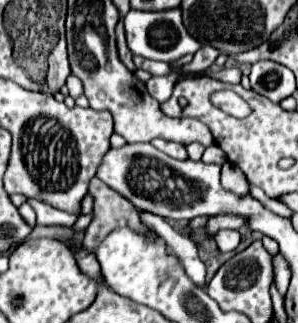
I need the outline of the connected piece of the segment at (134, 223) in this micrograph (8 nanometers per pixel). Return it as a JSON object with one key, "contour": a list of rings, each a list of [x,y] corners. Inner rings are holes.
{"contour":[[[99,178],[89,182],[89,194],[93,196],[93,220],[85,230],[83,246],[95,250],[101,240],[117,226],[127,226],[137,232],[147,232],[139,214],[133,210],[133,204],[121,194],[113,192],[107,184],[101,184]]]}

